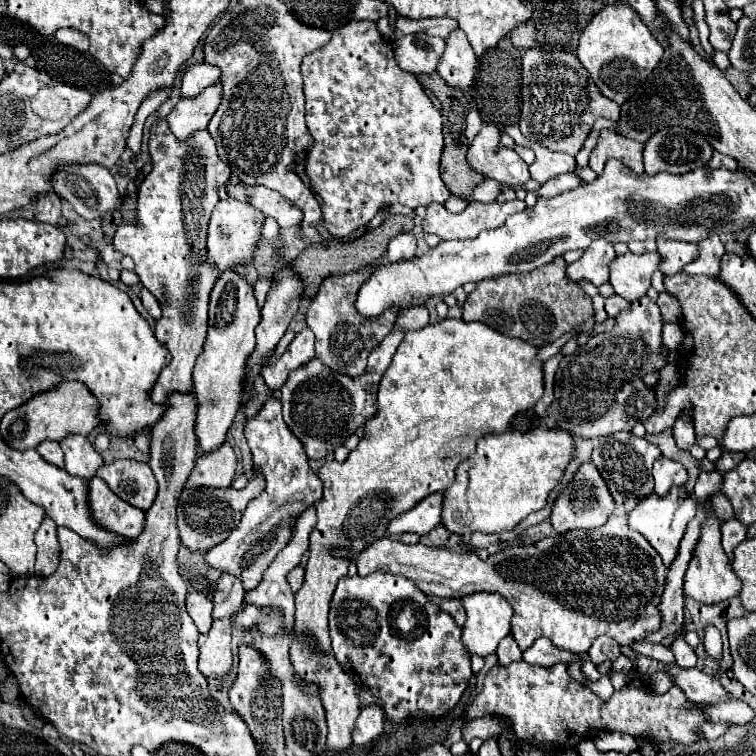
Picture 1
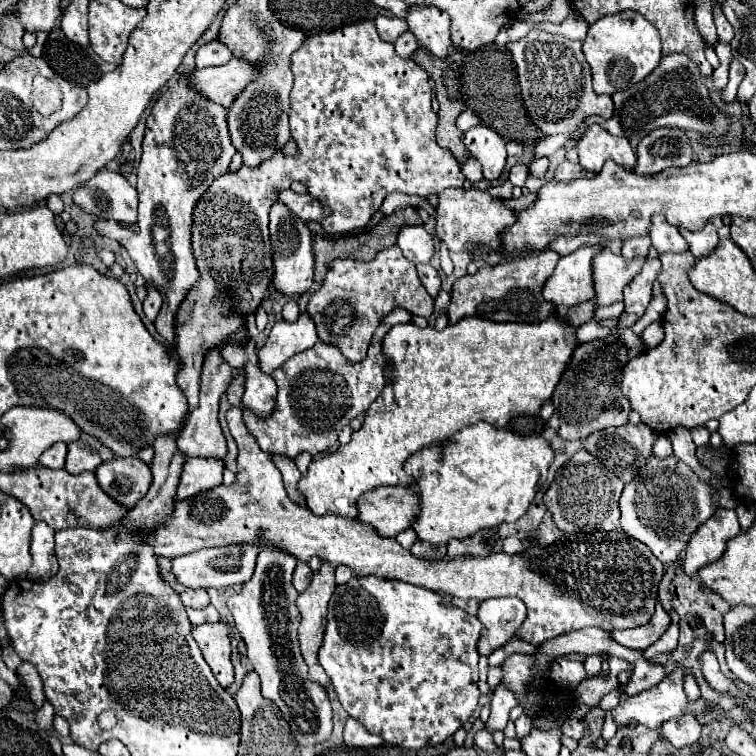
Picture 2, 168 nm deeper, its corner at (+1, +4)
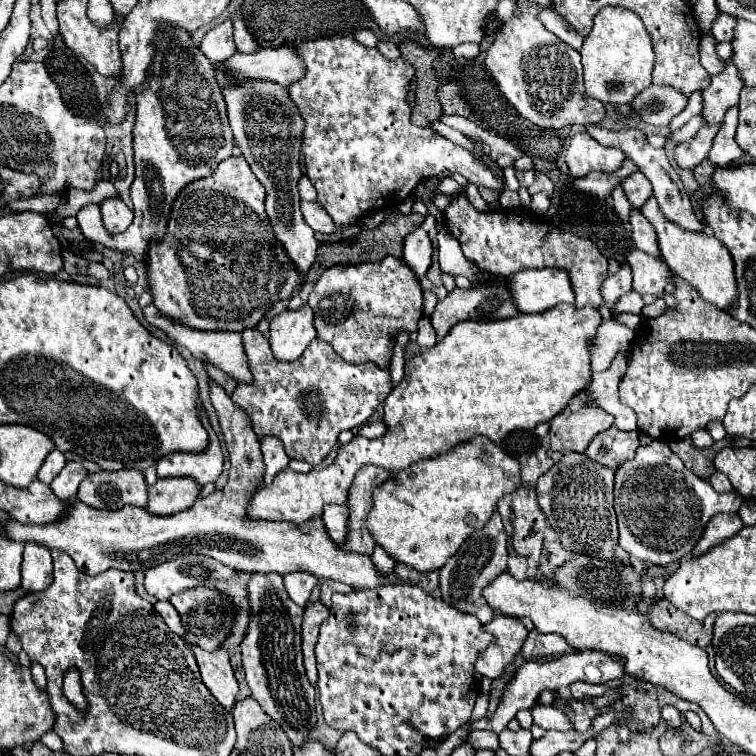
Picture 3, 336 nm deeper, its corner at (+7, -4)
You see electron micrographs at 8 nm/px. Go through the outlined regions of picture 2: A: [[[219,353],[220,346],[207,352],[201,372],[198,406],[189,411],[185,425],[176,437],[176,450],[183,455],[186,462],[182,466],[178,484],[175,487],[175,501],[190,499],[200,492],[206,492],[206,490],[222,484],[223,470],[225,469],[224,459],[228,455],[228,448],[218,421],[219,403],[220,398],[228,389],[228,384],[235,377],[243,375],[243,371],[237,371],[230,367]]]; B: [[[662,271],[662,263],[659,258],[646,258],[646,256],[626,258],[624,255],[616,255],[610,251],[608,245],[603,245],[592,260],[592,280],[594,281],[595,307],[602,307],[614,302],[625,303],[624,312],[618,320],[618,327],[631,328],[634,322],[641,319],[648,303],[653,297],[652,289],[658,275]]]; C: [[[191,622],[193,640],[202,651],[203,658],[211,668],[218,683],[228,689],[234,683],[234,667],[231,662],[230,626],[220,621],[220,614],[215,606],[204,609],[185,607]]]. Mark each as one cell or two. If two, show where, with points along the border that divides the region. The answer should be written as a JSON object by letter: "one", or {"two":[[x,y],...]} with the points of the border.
{"A":{"two":[[186,459],[205,458],[223,459]]},"B":{"two":[[646,258],[641,265],[640,271],[623,288],[623,300]]},"C":{"two":[[219,621],[205,622],[191,627]]}}

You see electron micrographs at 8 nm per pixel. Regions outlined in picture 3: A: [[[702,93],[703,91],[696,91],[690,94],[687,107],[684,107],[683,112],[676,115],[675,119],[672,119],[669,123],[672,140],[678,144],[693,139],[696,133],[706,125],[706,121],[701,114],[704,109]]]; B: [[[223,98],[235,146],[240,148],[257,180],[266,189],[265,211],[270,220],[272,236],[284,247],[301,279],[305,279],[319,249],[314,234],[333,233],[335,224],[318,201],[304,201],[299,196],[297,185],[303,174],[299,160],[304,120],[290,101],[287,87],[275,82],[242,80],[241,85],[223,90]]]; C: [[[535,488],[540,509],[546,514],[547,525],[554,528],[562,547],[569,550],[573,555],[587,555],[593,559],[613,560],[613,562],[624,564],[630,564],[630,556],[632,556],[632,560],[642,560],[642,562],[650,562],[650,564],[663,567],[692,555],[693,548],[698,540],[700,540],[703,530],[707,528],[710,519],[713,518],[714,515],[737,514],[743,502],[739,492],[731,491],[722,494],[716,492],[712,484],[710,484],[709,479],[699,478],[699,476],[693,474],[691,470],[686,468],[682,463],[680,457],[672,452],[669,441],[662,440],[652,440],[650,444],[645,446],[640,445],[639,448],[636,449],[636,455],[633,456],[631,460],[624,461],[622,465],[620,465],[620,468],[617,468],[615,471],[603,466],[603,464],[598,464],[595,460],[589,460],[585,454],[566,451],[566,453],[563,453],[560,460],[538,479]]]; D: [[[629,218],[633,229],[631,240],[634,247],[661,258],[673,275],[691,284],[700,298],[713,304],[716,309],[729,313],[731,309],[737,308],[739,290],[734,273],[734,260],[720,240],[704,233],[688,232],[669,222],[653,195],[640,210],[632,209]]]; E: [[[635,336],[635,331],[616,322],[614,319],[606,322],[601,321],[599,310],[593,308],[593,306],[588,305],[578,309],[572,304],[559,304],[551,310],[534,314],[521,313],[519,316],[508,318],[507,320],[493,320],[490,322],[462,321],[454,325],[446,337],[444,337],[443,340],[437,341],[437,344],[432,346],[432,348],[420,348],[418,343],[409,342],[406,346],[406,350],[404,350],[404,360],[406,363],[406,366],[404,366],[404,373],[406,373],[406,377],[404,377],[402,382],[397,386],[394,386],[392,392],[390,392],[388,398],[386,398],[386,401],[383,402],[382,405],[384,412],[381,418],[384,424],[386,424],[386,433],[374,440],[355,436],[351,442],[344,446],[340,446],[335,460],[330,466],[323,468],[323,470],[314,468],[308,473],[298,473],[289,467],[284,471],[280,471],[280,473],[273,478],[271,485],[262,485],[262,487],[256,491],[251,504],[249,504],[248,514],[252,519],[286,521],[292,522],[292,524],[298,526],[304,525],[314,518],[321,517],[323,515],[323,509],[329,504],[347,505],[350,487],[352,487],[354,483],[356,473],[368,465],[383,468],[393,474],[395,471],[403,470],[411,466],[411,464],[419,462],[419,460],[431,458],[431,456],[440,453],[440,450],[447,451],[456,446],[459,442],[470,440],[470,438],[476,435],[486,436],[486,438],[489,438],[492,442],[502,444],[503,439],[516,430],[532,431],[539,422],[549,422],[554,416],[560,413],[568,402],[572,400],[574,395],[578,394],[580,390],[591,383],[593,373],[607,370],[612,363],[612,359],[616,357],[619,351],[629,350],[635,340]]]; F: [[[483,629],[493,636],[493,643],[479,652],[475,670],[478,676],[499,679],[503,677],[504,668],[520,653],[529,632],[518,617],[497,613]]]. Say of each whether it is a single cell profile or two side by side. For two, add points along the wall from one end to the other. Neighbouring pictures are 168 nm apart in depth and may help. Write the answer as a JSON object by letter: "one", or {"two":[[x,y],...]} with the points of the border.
{"A":{"two":[[700,114],[696,113],[672,132]]},"B":{"two":[[301,200],[299,202],[301,216],[315,232]]},"C":{"two":[[615,471],[612,504],[616,517],[618,542],[629,556]]},"D":{"two":[[640,210],[639,212],[655,229],[656,242],[661,257]]},"E":{"two":[[601,321],[588,342],[590,370],[592,373]]},"F":"one"}

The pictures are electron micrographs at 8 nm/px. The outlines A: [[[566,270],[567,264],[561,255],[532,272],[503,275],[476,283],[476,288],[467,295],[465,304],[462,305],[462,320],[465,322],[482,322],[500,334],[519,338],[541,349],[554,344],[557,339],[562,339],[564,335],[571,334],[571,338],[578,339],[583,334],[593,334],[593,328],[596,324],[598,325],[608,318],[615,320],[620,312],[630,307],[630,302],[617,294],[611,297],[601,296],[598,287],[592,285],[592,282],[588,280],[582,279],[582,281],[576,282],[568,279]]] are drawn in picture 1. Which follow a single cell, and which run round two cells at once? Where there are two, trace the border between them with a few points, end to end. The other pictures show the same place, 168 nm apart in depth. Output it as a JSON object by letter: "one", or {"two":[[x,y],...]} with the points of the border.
{"A":{"two":[[577,282],[591,298],[594,321],[596,323]]}}

